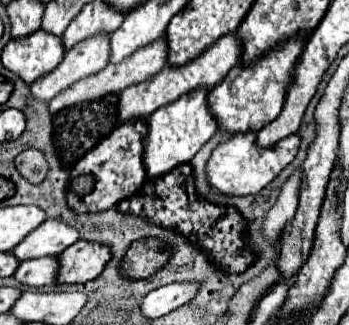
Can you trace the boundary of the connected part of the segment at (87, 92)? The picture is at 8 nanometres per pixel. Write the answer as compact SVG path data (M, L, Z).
M161 35L161 37L155 39L153 43L137 49L131 57L123 59L121 63L117 63L117 65L111 65L111 63L109 63L109 65L107 65L105 69L101 69L99 73L95 73L95 75L91 75L91 77L83 77L83 79L79 79L75 85L63 89L63 91L61 91L59 95L55 95L55 97L51 99L51 103L49 103L49 105L51 105L51 113L57 113L57 111L61 111L63 107L69 107L69 105L77 105L77 103L85 103L85 101L95 101L95 99L99 99L99 97L105 97L107 93L121 93L121 89L153 77L155 71L159 73L159 71L165 67L167 51L169 51L167 39L165 39L165 35Z

